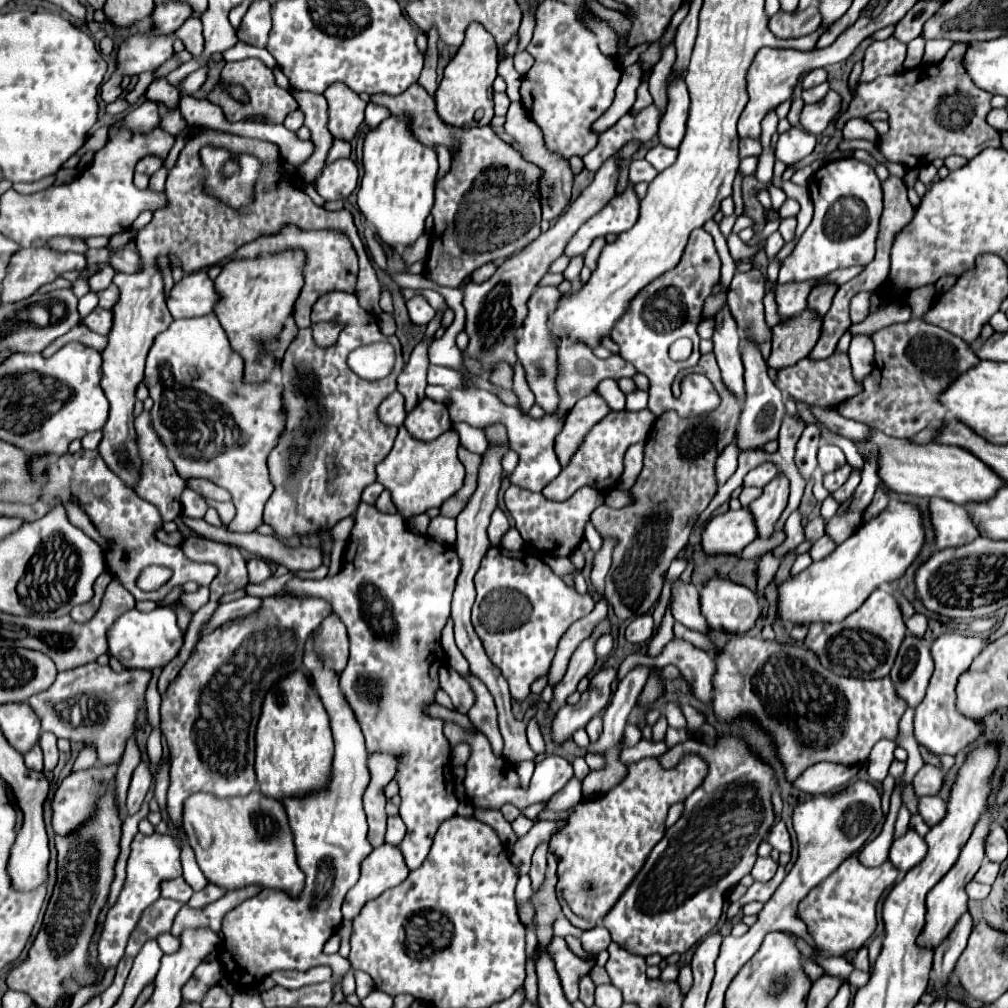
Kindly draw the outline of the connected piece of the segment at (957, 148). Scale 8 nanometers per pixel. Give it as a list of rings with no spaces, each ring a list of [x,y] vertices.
[[[955,43],[943,61],[919,65],[915,69],[901,71],[897,75],[883,75],[875,81],[859,85],[859,93],[851,101],[847,113],[839,115],[837,127],[851,117],[863,117],[873,111],[889,113],[889,131],[879,135],[877,147],[887,163],[899,163],[903,167],[929,165],[935,157],[963,155],[973,159],[987,147],[1001,147],[1001,133],[987,123],[987,113],[993,109],[993,95],[979,89],[965,65],[965,43]]]

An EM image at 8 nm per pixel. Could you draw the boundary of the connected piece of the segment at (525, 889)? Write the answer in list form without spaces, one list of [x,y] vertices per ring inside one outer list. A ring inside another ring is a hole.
[[[521,875],[519,883],[517,883],[515,897],[517,897],[517,903],[521,903],[521,901],[531,897],[531,879],[529,879],[529,875]]]

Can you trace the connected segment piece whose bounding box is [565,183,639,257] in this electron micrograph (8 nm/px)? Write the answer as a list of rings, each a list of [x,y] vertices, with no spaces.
[[[633,183],[627,185],[627,189],[619,195],[615,195],[599,213],[595,213],[581,229],[575,233],[575,237],[567,245],[569,257],[575,257],[579,253],[585,253],[591,245],[591,241],[599,235],[609,233],[623,233],[635,225],[639,217],[639,197],[633,189]]]

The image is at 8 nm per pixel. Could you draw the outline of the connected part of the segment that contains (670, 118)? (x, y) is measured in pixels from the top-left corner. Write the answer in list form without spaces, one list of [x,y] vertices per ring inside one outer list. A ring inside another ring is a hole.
[[[673,81],[673,85],[667,89],[669,93],[669,105],[665,115],[659,123],[659,143],[665,147],[677,149],[685,137],[687,131],[687,119],[689,119],[689,93],[687,85],[683,81]]]

